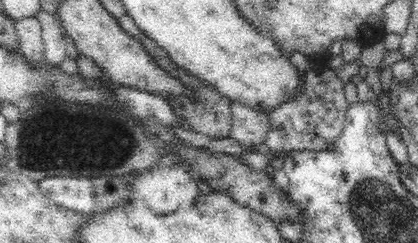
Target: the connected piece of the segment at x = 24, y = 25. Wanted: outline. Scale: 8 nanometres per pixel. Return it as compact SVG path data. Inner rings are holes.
M37 17L16 21L16 31L20 40L20 51L31 64L43 64L45 47L42 39L43 28Z

